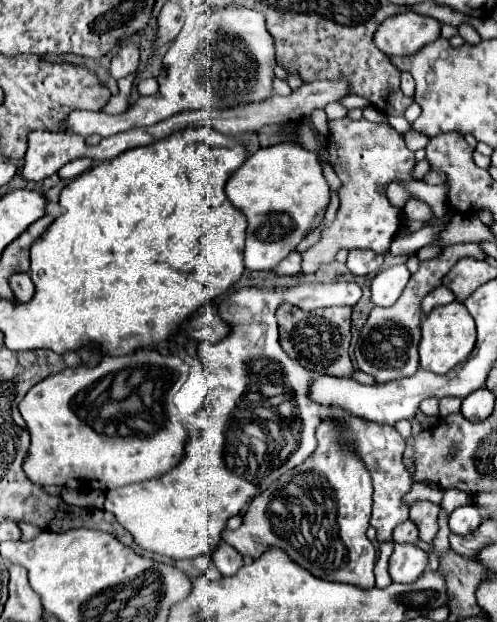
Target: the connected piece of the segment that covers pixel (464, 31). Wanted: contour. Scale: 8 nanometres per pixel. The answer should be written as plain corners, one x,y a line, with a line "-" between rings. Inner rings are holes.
460,24
460,26
458,26
458,32
460,32
460,36
462,36
468,44
478,44
478,42
480,42
478,32
476,32
470,24

